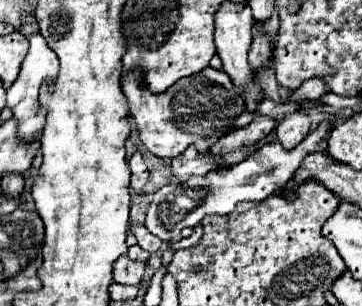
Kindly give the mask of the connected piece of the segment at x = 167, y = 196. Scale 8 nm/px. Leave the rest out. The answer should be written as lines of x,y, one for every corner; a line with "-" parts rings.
339,114
325,118
321,122
321,126
317,126
317,130
313,130
295,150
287,152
279,142
271,142
271,144
261,146
251,156
247,156
243,162
239,162
231,168
209,172
207,176
197,176
183,184
163,186
161,190
157,190
153,194
153,202
147,210
147,220
145,220
147,230
165,242
171,242
175,236
181,234
183,228
187,228
187,226
193,228
207,214
229,214
229,212
233,212
237,202
265,200
269,194
275,194
291,180
291,174
295,174
295,170
301,166
301,162
307,154
313,154
319,150
319,144
327,138
331,126
337,120
341,120

